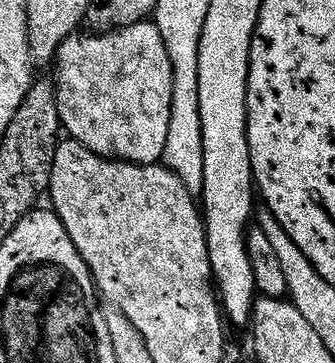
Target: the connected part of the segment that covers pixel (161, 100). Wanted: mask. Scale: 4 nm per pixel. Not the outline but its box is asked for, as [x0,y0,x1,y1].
[56,22,172,164]

